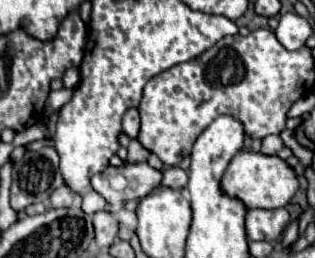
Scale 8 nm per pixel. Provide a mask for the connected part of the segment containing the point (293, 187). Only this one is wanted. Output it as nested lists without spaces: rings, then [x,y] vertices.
[[[240,150],[232,162],[228,164],[222,176],[222,188],[228,196],[238,196],[246,208],[280,208],[290,202],[290,198],[298,192],[298,174],[286,160],[280,156],[268,156],[262,152]]]

